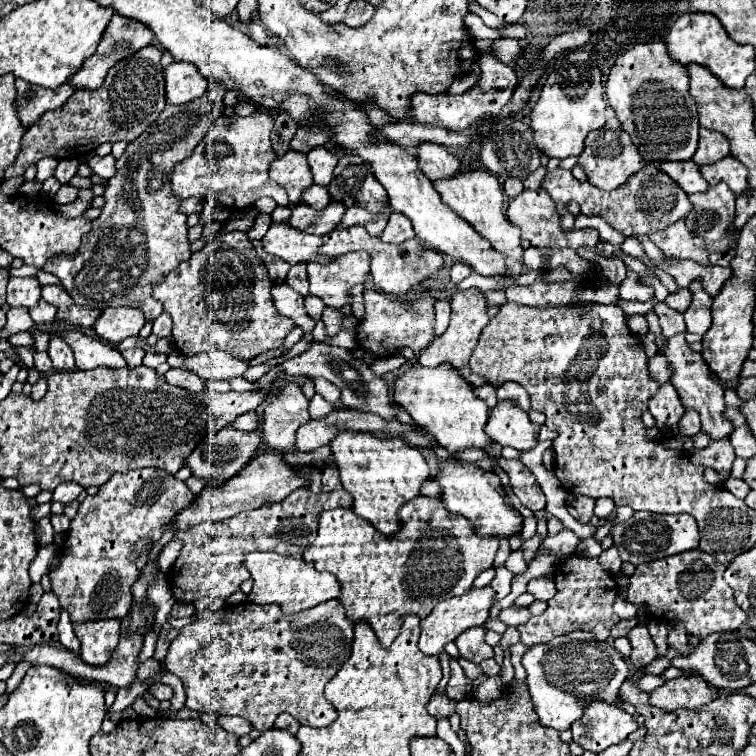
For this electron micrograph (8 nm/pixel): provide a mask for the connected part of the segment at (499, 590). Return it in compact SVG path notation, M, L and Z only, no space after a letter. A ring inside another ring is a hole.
M505 566L494 568L495 578L489 584L495 590L495 600L501 600L511 592L513 574Z

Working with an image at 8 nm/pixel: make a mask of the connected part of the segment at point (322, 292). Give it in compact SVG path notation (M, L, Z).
M349 252L347 256L337 256L327 264L311 262L307 264L309 292L319 296L327 306L341 308L349 304L347 294L353 284L365 282L369 274L367 252Z

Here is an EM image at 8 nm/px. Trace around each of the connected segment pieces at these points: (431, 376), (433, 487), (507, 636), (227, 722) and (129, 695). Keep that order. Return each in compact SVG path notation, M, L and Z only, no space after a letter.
M413 364L405 368L405 372L399 372L399 376L395 378L393 398L411 414L415 424L427 428L449 452L465 448L485 448L491 442L491 438L483 432L489 418L485 400L477 398L475 388L465 384L465 380L459 378L459 372L455 372L451 364L439 364L439 368Z
M428 479L425 481L421 487L421 495L432 497L432 498L439 498L441 497L441 487L435 480Z
M509 626L507 630L505 630L505 634L501 636L501 648L503 650L509 650L509 646L513 646L513 644L517 644L519 642L519 632L517 632L517 628L513 628L513 626Z
M219 716L219 718L215 718L213 720L215 724L223 724L223 728L227 730L227 732L233 732L233 734L237 734L237 736L243 736L243 734L249 734L253 728L251 728L251 724L247 724L243 718L239 718L239 716Z
M139 684L139 688L131 686L131 688L121 688L121 690L117 690L117 698L115 698L113 706L109 708L109 712L121 712L121 710L125 710L127 706L131 706L137 696L143 696L143 692L147 690L147 686L149 686L149 684Z

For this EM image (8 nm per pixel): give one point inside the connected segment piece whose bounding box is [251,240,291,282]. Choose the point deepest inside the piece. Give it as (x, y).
(277, 269)

